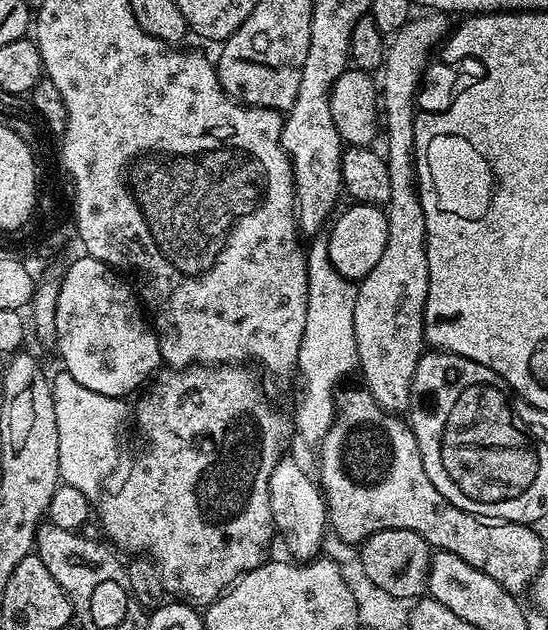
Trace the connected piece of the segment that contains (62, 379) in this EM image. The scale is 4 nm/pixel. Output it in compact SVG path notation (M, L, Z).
M60 371L51 380L56 407L57 465L59 480L77 487L86 497L97 498L101 487L115 471L120 459L120 441L126 423L126 411L114 397L83 387L70 373Z

